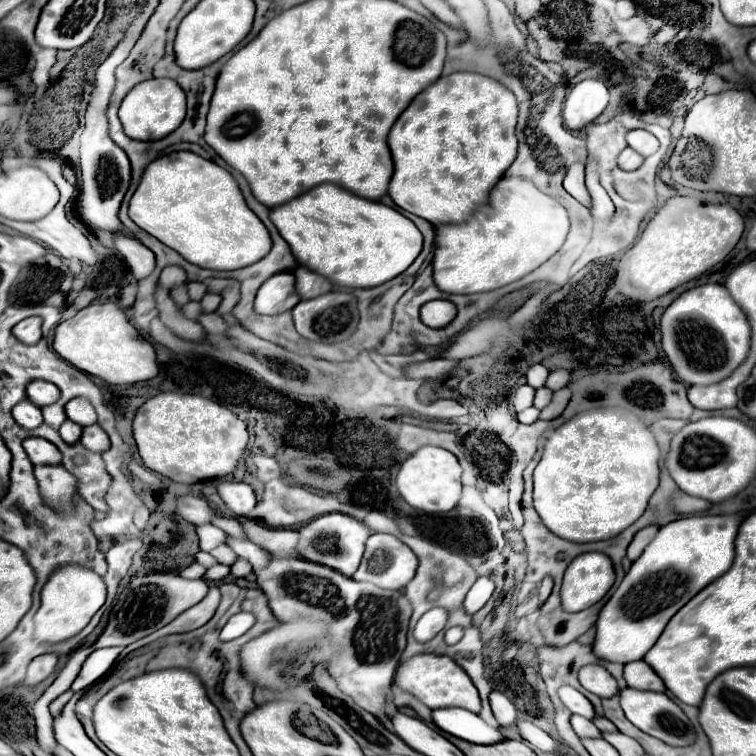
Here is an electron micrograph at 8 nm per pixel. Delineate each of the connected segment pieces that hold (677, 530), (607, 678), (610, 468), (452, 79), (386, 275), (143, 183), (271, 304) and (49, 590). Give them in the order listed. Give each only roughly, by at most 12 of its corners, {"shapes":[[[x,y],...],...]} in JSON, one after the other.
{"shapes":[[[740,514],[662,526],[600,610],[592,652],[642,660],[728,572]],[[600,664],[584,666],[578,678],[600,698],[618,694],[618,682]],[[588,410],[544,444],[534,508],[552,534],[608,540],[658,486],[628,410]],[[438,78],[388,136],[396,206],[460,224],[517,156],[518,103]],[[336,184],[270,210],[298,264],[374,288],[422,250],[412,220]],[[192,152],[148,164],[130,218],[200,268],[272,248],[234,176]],[[294,274],[268,278],[256,294],[258,314],[282,314],[300,302]],[[62,566],[44,584],[34,640],[76,636],[106,600],[90,568]]]}

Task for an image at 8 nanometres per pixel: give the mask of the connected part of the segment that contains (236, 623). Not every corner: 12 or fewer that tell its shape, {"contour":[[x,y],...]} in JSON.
{"contour":[[238,612],[222,628],[220,640],[240,638],[254,626],[250,612]]}

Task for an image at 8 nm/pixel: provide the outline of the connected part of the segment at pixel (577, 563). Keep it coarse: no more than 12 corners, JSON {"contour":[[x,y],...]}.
{"contour":[[602,552],[572,560],[562,582],[562,608],[580,612],[614,584]]}

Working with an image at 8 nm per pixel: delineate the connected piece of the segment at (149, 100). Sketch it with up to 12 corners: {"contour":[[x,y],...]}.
{"contour":[[140,82],[120,106],[126,136],[162,140],[186,114],[184,90]]}

